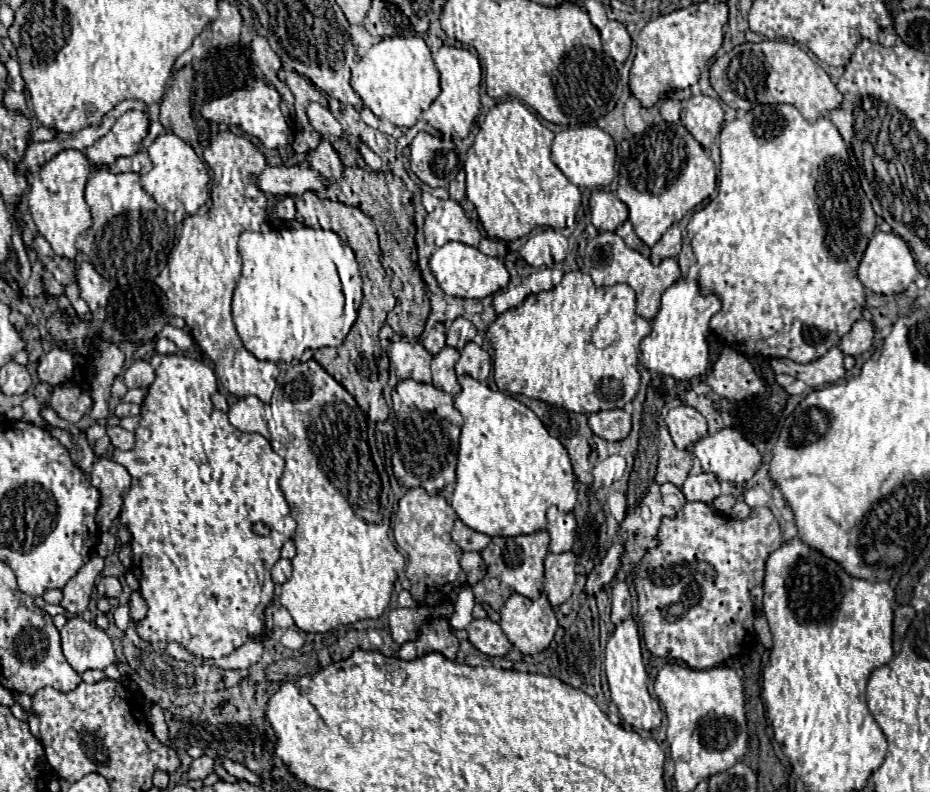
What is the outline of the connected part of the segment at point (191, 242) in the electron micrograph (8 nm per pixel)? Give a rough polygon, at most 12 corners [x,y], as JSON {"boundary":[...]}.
{"boundary":[[244,135],[204,149],[212,207],[167,259],[172,315],[236,397],[270,403],[278,367],[232,323],[238,237],[268,233],[266,167]]}

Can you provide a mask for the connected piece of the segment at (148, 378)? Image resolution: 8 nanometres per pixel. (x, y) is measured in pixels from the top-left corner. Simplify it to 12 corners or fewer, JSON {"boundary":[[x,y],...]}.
{"boundary":[[134,361],[122,379],[128,389],[150,387],[154,369],[148,361]]}

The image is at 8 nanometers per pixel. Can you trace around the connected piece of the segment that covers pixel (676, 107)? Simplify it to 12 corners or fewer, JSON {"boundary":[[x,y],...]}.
{"boundary":[[666,98],[660,114],[667,123],[678,123],[681,101]]}

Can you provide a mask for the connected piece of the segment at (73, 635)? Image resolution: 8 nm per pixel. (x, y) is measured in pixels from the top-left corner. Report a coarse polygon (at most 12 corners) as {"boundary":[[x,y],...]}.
{"boundary":[[82,617],[60,629],[62,651],[78,673],[116,665],[110,637]]}

